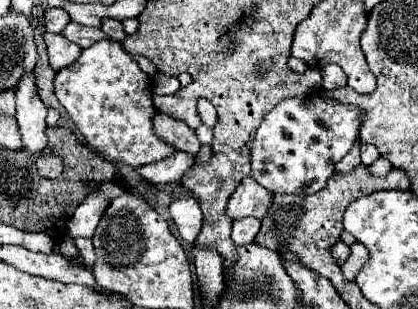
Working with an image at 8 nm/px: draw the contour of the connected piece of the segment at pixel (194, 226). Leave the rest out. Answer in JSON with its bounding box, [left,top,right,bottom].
[169,197,203,243]

